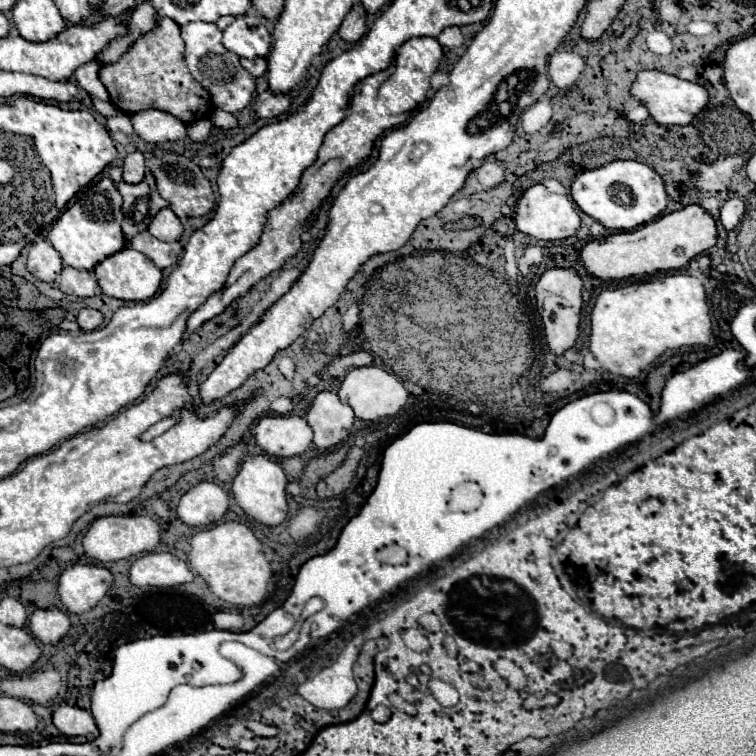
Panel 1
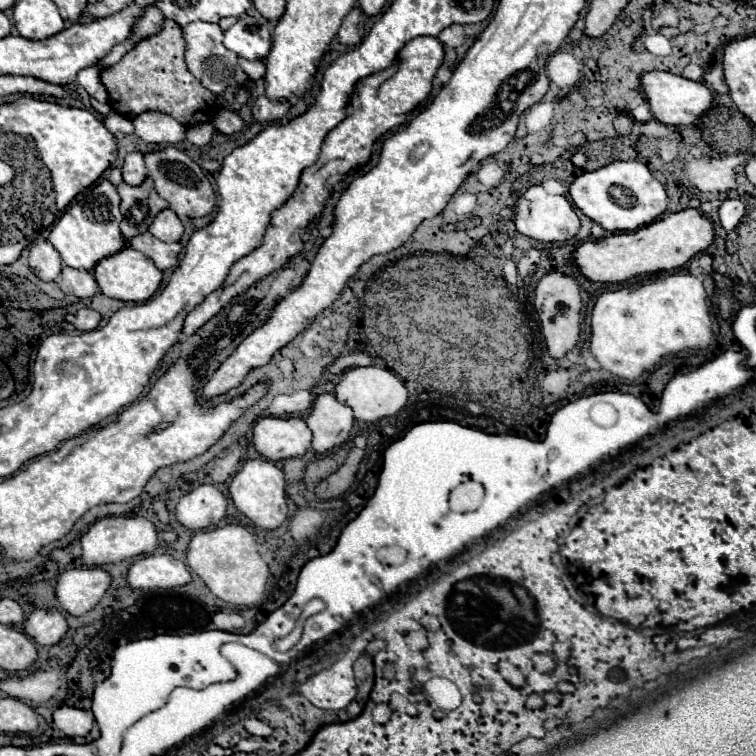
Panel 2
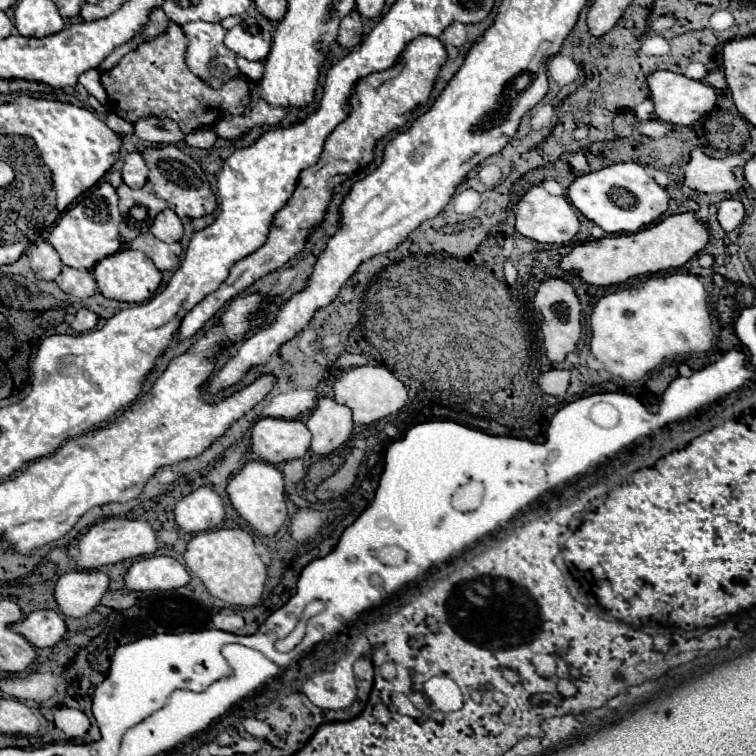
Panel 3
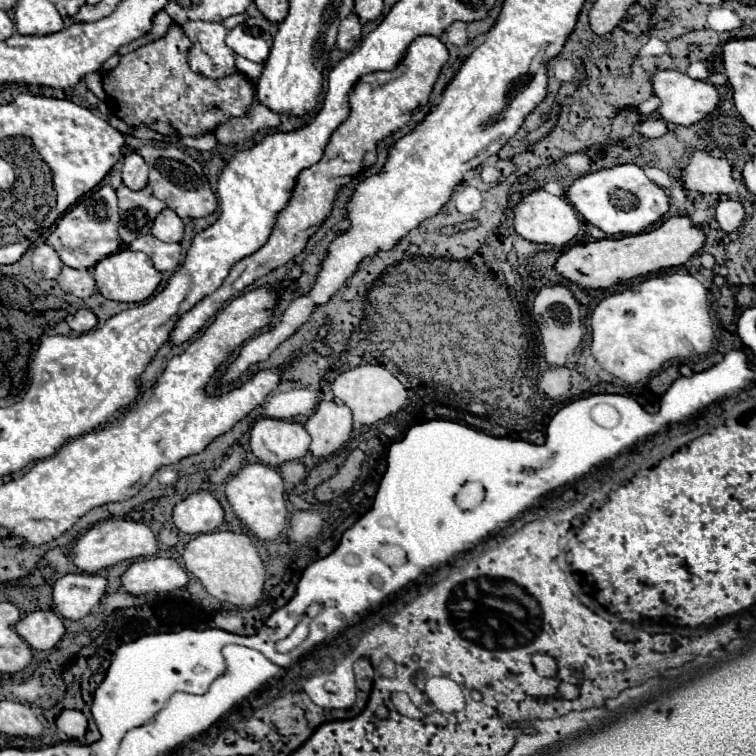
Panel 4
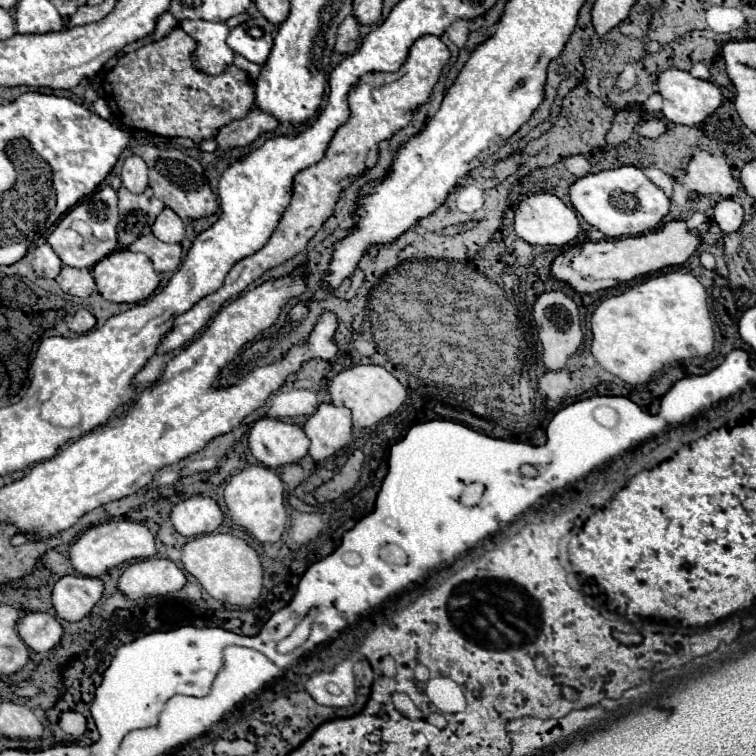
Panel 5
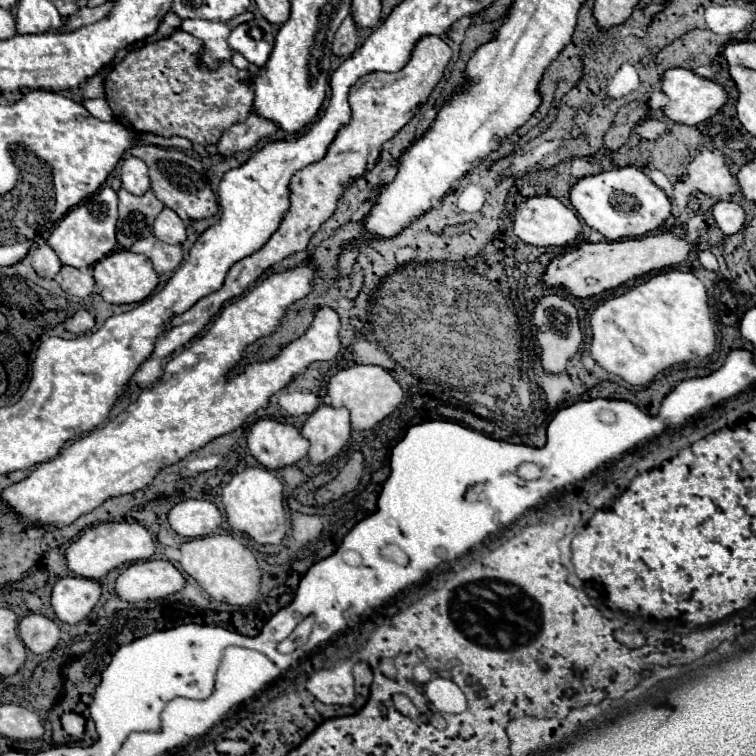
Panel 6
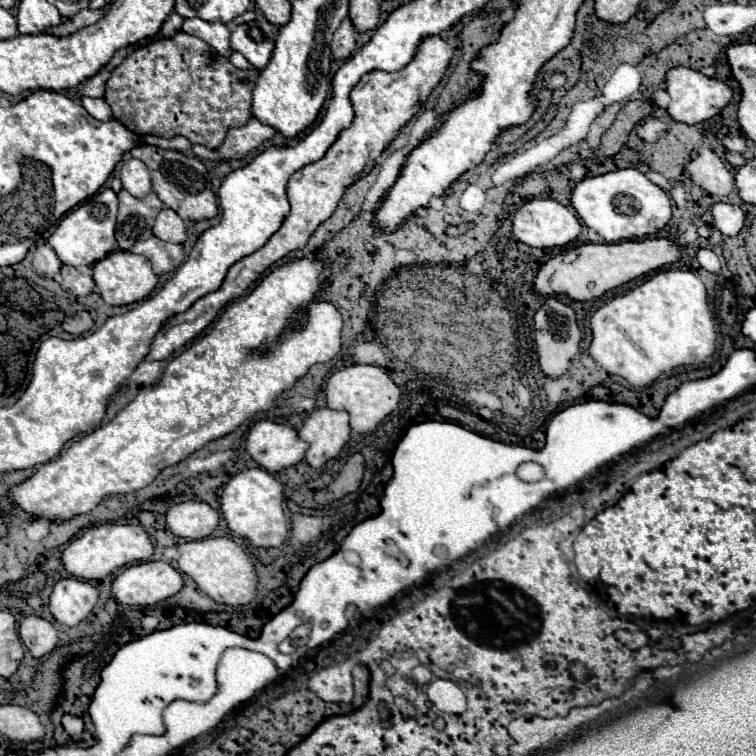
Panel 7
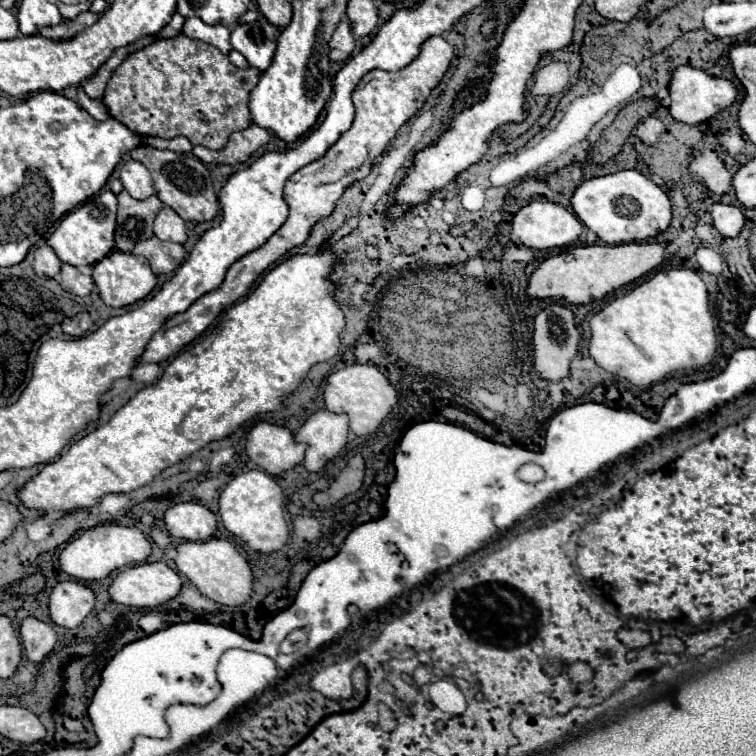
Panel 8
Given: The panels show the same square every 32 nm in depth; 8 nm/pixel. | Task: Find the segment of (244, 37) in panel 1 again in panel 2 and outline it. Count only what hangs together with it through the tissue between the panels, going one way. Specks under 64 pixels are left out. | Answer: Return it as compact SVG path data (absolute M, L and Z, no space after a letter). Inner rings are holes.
M240 16L236 24L232 24L226 32L224 32L224 46L232 52L236 52L238 56L246 58L246 60L262 60L268 56L270 46L272 46L272 36L268 32L268 28L264 24L260 24L260 20L256 16Z

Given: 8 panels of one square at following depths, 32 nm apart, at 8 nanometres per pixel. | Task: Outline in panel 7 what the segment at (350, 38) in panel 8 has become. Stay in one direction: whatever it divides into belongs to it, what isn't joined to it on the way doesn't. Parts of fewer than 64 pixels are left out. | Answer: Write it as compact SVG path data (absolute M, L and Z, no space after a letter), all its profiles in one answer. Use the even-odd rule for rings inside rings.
M346 18L340 28L334 32L332 40L332 56L334 58L350 58L352 52L356 50L356 28L350 18Z

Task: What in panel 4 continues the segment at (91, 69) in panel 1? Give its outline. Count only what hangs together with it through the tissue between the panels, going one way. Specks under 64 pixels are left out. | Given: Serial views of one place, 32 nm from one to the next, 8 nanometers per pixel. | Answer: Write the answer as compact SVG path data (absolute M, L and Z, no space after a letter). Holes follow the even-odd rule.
M90 72L82 78L82 82L86 84L86 88L98 98L98 100L106 100L106 92L102 88L102 82L100 82L100 72Z

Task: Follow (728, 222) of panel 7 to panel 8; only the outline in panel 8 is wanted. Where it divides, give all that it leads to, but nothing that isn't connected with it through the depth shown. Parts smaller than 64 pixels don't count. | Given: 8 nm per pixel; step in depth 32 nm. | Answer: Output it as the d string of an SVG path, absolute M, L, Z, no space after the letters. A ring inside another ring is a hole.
M714 204L710 208L712 220L716 230L724 236L724 238L734 238L740 234L742 226L744 226L744 214L738 206L732 204Z

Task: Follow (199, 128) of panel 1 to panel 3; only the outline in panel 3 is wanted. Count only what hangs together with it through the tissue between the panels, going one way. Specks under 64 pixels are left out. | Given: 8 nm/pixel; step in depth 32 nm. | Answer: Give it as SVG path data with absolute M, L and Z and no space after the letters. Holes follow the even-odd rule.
M202 127L192 134L186 134L184 142L190 144L190 146L196 146L200 149L211 149L217 139L216 133L213 127Z

